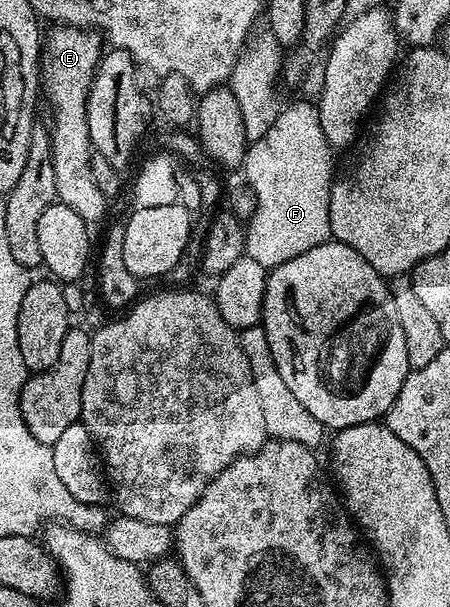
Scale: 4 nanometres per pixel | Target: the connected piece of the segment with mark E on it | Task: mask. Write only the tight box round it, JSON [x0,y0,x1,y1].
[39,24,107,224]

